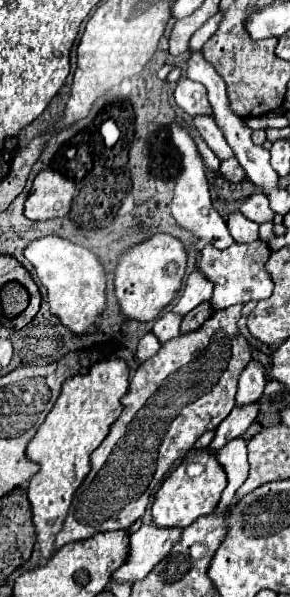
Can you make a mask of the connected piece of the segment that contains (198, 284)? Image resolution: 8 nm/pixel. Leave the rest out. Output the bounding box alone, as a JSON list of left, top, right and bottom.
[173,271,211,317]

